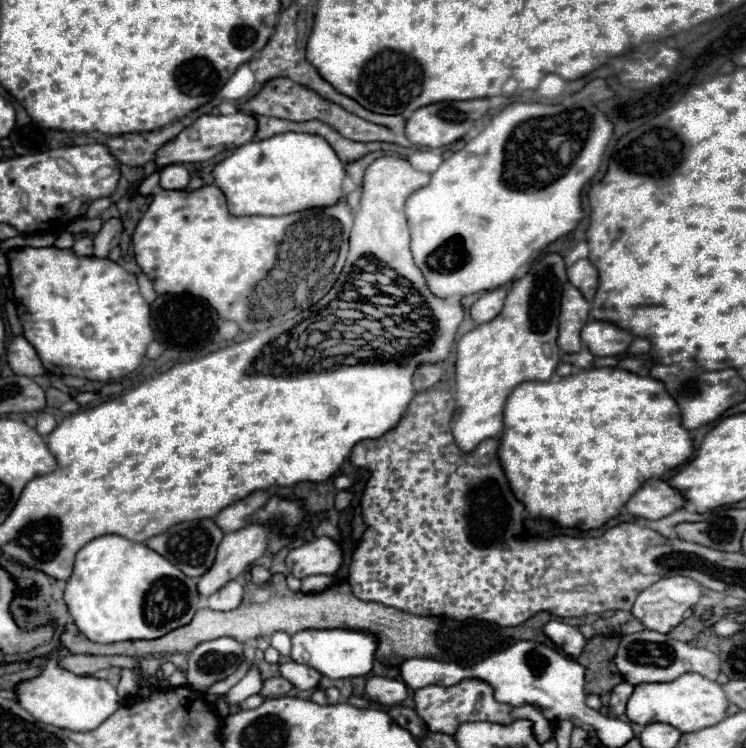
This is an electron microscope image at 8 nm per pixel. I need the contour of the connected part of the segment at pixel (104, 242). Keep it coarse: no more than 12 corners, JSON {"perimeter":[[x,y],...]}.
{"perimeter":[[108,220],[94,238],[94,256],[106,258],[122,236],[122,222]]}

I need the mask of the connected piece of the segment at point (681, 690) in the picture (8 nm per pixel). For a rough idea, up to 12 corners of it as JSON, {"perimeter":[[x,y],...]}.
{"perimeter":[[698,674],[640,684],[626,716],[696,732],[728,716],[722,686]]}

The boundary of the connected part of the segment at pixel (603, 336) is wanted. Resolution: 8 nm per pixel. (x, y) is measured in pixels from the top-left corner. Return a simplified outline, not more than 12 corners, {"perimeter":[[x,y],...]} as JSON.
{"perimeter":[[592,320],[582,342],[594,356],[624,354],[632,342],[628,330]]}

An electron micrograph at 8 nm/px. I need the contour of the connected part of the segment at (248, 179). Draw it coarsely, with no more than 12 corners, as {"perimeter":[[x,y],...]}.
{"perimeter":[[324,138],[252,140],[214,166],[232,216],[340,200]]}

